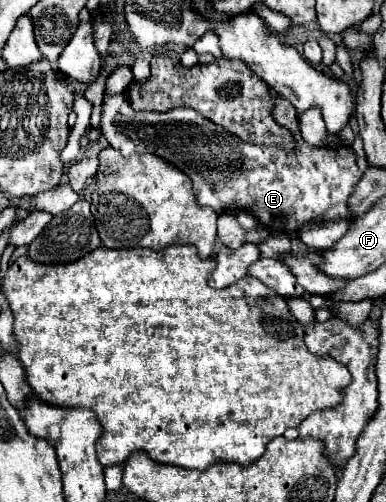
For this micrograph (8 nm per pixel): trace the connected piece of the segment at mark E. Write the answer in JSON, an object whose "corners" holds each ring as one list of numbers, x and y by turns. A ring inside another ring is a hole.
{"corners":[[124,94,106,96,102,102,102,118,100,118,100,132,108,140,108,144,116,150,120,150,124,156,130,156,132,152,150,152,156,154,174,166,178,166,192,182,194,182,194,194,198,198,200,206,210,206,216,212,222,212,222,208,230,206,234,210,248,210,254,214,254,218,264,224,270,230,280,232,298,232,304,224,314,220,334,220,334,218,350,218,350,212,346,208,346,200,358,180,362,178,362,172,356,166,356,156,352,148,340,146,340,148,310,148,298,130,298,118,294,108,278,96,274,100,274,118,280,126,290,128,296,146,292,150,278,148,278,146,254,146,246,144,242,140,236,140,236,136,230,136,224,128,218,128,214,122,204,118,192,108,174,108,168,112,142,112,134,110]]}

